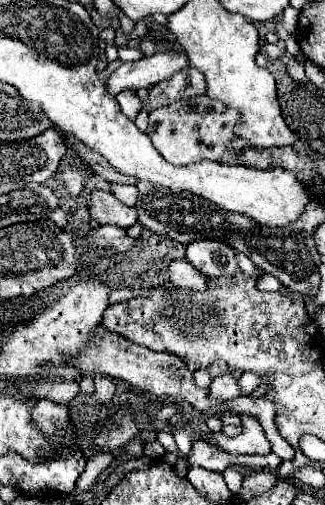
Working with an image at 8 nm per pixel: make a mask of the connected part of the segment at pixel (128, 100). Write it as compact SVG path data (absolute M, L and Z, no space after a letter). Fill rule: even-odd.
M122 91L122 93L116 95L116 101L120 103L122 113L124 113L126 117L130 117L132 121L136 119L136 115L138 115L140 109L142 109L142 101L140 101L140 97L136 95L136 91Z

